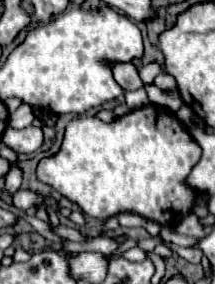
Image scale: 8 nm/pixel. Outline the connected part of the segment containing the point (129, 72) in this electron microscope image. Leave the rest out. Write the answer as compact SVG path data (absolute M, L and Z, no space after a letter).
M117 62L111 68L115 82L123 88L123 90L139 90L143 88L143 80L139 76L139 70L131 64L131 62Z

